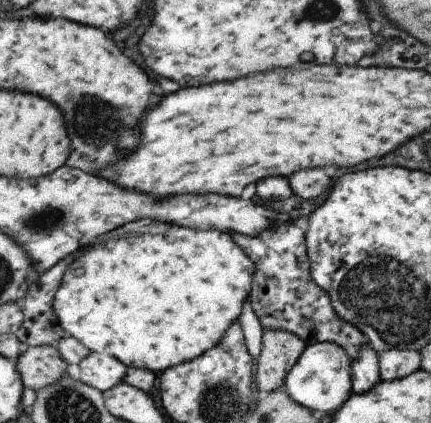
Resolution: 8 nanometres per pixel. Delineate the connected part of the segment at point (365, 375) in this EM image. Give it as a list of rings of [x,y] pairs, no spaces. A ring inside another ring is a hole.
[[[367,343],[361,345],[359,357],[351,358],[351,387],[355,393],[365,393],[375,383],[382,381],[377,371],[377,352]]]

